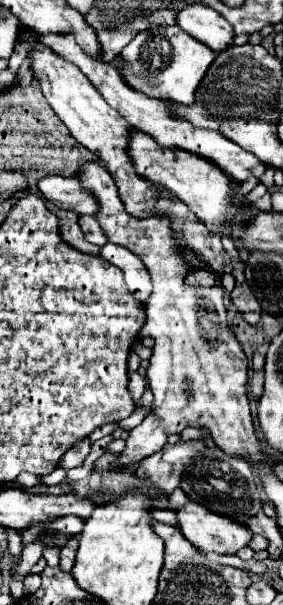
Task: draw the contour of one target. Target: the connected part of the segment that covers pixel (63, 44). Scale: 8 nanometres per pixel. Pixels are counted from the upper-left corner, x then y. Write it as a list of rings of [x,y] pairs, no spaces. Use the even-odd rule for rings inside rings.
[[[47,35],[47,37],[39,39],[39,41],[43,45],[47,45],[49,49],[53,49],[55,53],[59,53],[61,57],[69,59],[71,63],[75,63],[87,75],[87,79],[99,89],[99,93],[105,97],[105,101],[127,119],[127,123],[131,123],[133,127],[137,127],[137,129],[153,135],[159,145],[185,149],[185,151],[197,153],[197,155],[201,155],[205,159],[211,159],[225,173],[233,175],[237,181],[247,181],[249,175],[255,175],[255,177],[261,179],[263,173],[267,171],[267,167],[261,161],[257,161],[255,155],[251,155],[249,151],[243,151],[239,145],[235,145],[227,137],[223,137],[223,135],[219,135],[215,131],[209,131],[209,129],[193,127],[187,121],[177,121],[177,119],[171,117],[171,113],[167,111],[167,105],[163,101],[159,101],[159,99],[147,99],[147,95],[139,95],[139,91],[131,91],[131,87],[127,87],[127,83],[123,83],[123,79],[119,79],[119,71],[111,63],[99,63],[99,61],[93,61],[91,57],[87,57],[79,49],[79,45],[75,43],[75,39],[71,35]]]

